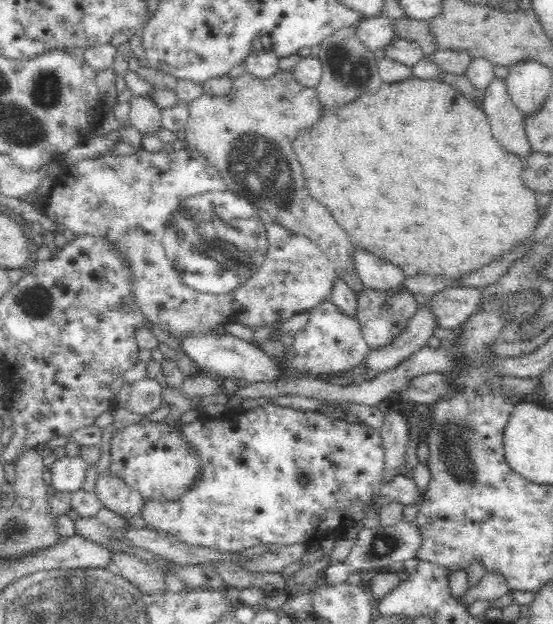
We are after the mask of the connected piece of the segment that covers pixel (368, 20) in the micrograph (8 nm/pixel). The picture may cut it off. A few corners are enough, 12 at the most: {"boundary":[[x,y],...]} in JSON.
{"boundary":[[387,16],[365,17],[355,37],[371,51],[383,49],[393,37]]}

